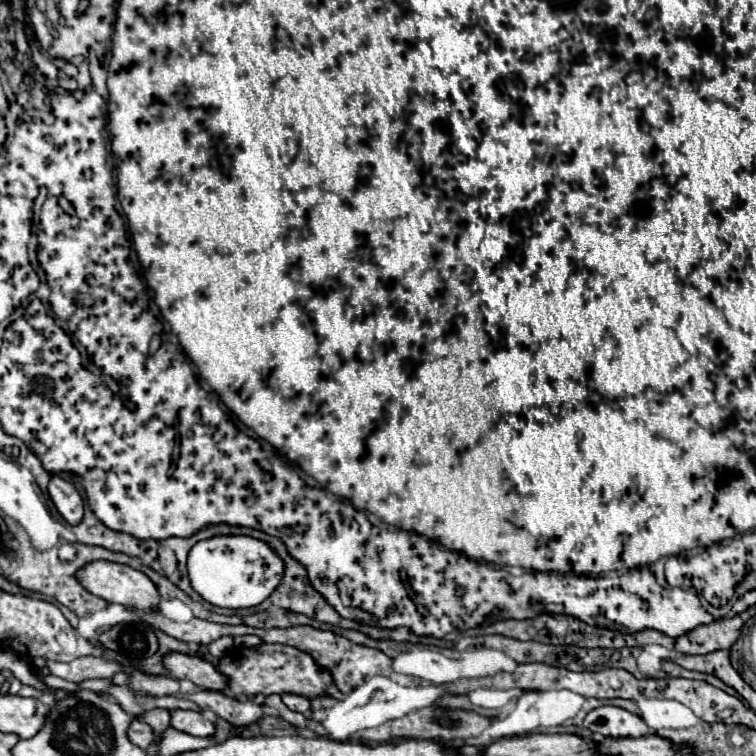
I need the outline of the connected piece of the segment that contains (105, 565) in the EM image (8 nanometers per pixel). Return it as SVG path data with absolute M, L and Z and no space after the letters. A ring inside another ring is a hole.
M92 561L76 571L76 579L86 591L90 591L96 597L102 597L108 603L120 603L120 605L128 605L140 611L150 611L160 601L156 585L142 571L136 571L128 565L120 565L112 561Z

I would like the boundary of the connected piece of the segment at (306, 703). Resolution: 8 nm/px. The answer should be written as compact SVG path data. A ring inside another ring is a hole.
M284 693L282 701L292 709L292 711L300 711L300 713L308 713L310 711L310 699L302 697L302 695L294 695L294 693Z

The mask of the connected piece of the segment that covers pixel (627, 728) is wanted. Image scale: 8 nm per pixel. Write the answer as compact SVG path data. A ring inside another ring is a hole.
M612 705L592 709L582 725L596 737L642 737L654 733L638 715Z

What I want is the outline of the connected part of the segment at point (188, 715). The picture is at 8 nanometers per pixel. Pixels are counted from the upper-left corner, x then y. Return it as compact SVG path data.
M184 709L170 711L170 727L196 737L210 737L216 733L214 725L200 711L184 711Z

